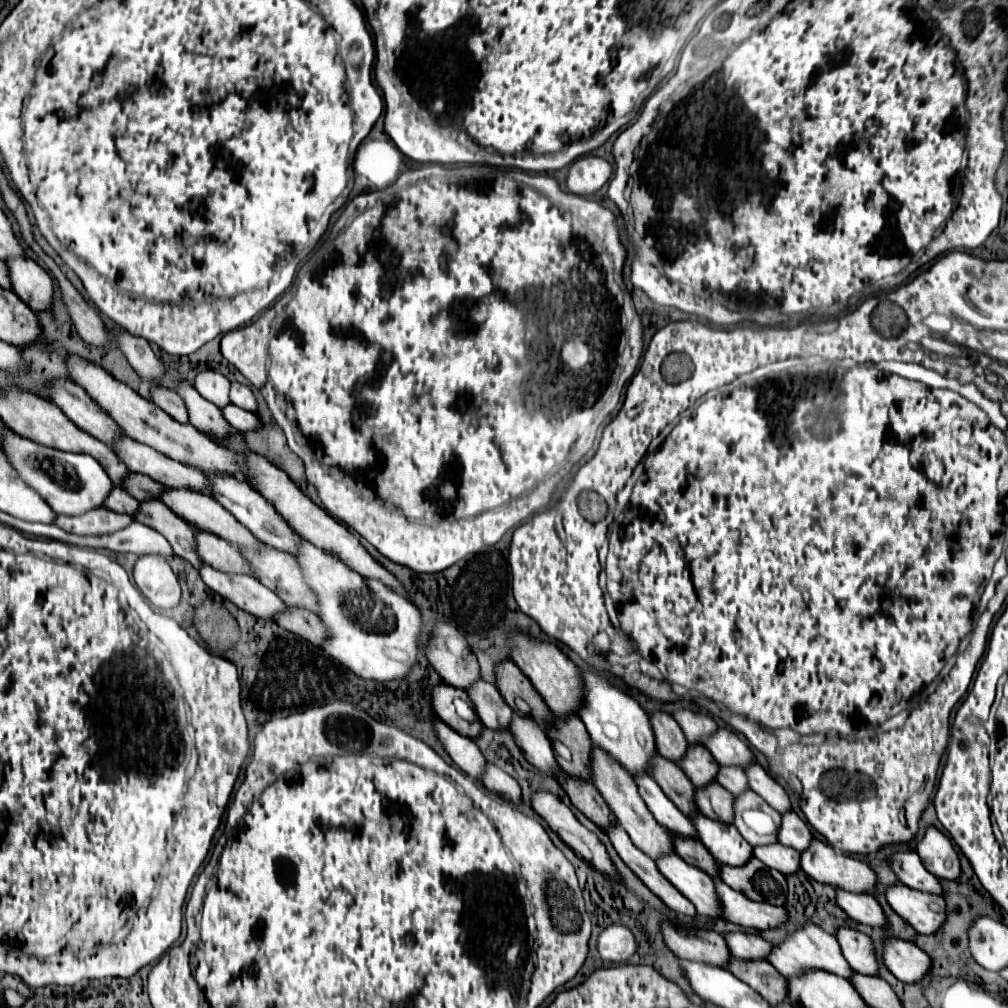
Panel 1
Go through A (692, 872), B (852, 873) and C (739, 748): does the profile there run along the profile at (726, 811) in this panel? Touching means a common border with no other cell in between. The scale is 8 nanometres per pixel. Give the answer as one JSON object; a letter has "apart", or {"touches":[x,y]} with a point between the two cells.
{"A":"apart","B":"apart","C":"apart"}

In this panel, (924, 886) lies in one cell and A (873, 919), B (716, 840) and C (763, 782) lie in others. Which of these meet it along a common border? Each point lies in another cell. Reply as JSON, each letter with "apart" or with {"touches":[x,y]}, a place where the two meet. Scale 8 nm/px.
{"A":"apart","B":"apart","C":"apart"}

